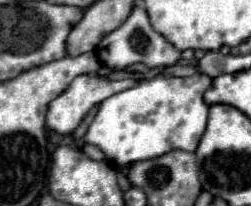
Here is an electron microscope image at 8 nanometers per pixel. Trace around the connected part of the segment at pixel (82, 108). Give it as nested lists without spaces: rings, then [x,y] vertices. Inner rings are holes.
[[[80,75],[60,97],[56,97],[48,105],[46,125],[56,133],[70,135],[94,105],[102,103],[114,93],[120,93],[136,85],[138,79],[132,77],[122,81],[108,81],[100,75]]]

